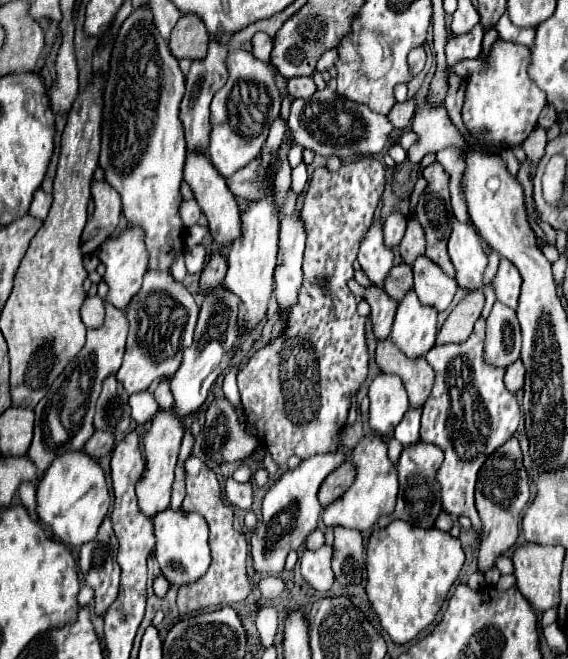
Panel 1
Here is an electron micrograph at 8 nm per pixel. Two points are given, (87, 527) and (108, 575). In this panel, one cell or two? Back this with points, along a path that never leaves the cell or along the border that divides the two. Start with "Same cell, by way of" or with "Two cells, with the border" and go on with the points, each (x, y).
Two cells, with the border (77, 550), (96, 537), (102, 521), (107, 516)

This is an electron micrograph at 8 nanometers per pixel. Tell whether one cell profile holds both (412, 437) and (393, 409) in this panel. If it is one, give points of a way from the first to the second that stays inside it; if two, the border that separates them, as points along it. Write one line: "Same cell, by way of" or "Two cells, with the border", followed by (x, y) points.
Two cells, with the border (392, 437), (394, 431), (396, 430), (396, 427), (404, 418), (406, 411), (408, 411), (409, 408), (411, 408)

